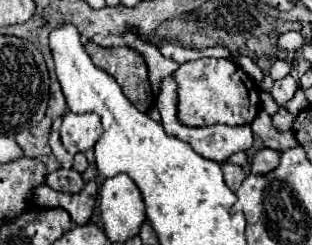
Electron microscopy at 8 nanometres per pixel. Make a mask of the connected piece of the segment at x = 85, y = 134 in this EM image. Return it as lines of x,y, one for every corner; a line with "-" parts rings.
66,113
62,127
60,127
60,139
68,153
86,153
94,147
98,137
102,135
102,123
96,113

